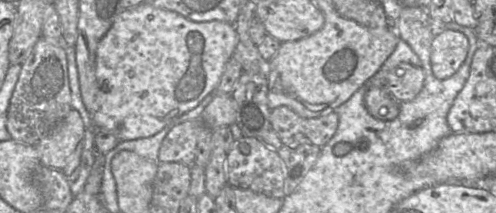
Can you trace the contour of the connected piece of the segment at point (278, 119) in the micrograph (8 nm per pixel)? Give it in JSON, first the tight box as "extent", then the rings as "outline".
{"extent":[269,106,339,148],"outline":[[[286,106],[271,109],[269,120],[271,129],[288,147],[308,144],[321,148],[334,136],[339,124],[335,111],[317,118],[302,118]]]}

